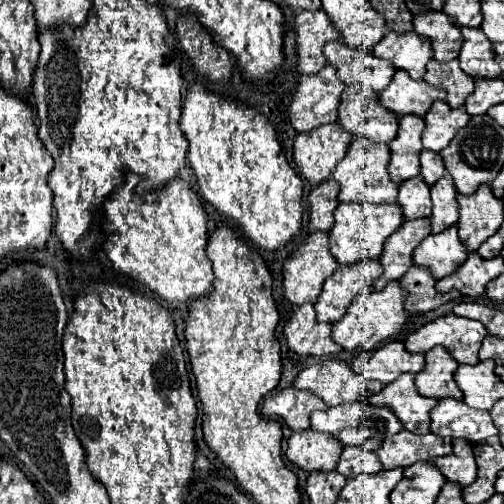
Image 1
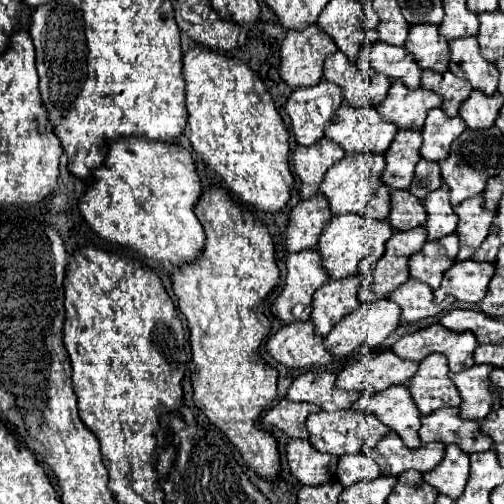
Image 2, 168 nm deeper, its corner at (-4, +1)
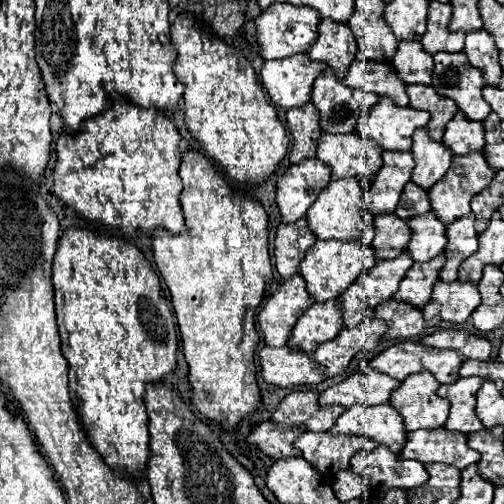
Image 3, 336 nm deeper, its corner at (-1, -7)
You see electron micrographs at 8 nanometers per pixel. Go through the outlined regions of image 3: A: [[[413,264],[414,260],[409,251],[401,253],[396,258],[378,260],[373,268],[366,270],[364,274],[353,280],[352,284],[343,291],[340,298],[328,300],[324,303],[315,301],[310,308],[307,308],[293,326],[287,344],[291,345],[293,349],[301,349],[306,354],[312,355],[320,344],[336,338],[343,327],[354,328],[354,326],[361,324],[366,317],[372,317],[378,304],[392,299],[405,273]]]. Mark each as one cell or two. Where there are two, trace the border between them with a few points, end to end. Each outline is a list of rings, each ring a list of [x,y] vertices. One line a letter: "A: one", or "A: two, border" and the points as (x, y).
A: two, border (340, 298), (341, 312), (344, 326)

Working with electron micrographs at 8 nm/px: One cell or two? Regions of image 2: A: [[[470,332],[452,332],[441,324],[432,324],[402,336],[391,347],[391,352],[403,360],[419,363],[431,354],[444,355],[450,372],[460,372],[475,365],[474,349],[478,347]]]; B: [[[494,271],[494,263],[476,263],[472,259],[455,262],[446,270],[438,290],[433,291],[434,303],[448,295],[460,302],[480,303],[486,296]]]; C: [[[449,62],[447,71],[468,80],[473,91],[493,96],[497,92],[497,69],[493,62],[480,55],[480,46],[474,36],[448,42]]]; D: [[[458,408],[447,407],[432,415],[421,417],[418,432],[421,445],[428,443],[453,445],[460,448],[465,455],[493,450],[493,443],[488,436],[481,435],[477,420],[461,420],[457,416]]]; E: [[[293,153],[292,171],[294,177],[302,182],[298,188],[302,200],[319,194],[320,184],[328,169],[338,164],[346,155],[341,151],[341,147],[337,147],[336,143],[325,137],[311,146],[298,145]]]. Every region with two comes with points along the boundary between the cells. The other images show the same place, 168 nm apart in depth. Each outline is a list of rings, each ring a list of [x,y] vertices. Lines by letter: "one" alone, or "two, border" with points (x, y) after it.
A: one
B: one
C: one
D: one
E: one

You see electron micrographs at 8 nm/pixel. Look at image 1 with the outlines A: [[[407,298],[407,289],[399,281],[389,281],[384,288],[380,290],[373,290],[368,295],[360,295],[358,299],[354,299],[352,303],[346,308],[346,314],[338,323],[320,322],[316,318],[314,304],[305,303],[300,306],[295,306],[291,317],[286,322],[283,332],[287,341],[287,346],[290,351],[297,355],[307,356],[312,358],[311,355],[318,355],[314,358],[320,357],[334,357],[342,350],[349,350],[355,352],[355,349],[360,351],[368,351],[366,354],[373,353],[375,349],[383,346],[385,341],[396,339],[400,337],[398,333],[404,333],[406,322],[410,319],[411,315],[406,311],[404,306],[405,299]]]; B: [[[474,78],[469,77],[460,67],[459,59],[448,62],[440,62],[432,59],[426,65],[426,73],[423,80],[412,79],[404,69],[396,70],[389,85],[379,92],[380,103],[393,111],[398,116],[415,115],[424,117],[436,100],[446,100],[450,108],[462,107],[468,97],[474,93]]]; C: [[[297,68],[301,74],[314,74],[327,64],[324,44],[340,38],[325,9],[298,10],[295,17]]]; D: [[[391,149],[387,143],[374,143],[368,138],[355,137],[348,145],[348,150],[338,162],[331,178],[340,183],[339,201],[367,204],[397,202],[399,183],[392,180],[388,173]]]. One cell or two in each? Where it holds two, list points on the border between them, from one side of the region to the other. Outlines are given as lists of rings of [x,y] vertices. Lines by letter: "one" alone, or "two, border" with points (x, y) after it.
A: two, border (333, 324), (331, 336), (343, 349)
B: two, border (423, 80), (434, 86), (441, 87), (446, 92), (445, 99)
C: one
D: one

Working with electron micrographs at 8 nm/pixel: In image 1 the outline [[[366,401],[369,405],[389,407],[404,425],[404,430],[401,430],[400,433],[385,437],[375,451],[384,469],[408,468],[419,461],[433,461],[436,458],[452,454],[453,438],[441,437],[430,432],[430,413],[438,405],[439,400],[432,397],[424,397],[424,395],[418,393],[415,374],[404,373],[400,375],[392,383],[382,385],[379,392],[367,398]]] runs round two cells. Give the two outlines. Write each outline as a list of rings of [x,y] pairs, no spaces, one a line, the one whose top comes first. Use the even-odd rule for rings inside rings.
[[[404,373],[392,383],[382,385],[379,392],[366,401],[369,405],[389,407],[400,418],[404,429],[416,434],[430,432],[430,413],[439,402],[418,393],[412,373]]]
[[[404,429],[385,437],[375,452],[384,469],[408,468],[419,461],[433,461],[452,454],[452,442],[453,438],[431,432],[416,434]]]

